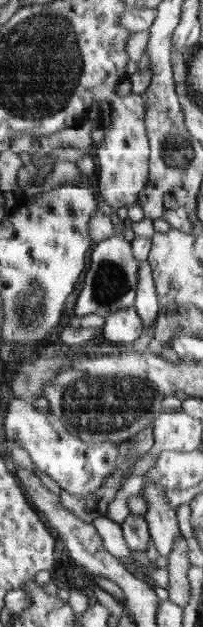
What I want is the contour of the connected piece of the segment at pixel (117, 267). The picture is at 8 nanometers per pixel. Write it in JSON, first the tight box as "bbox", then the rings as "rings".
{"bbox":[75,235,139,318],"rings":[[[122,235],[110,236],[108,239],[98,242],[92,253],[90,271],[85,273],[83,290],[75,303],[75,318],[84,317],[95,313],[103,318],[111,313],[132,307],[137,299],[139,262],[132,255],[132,245],[124,240]]]}

